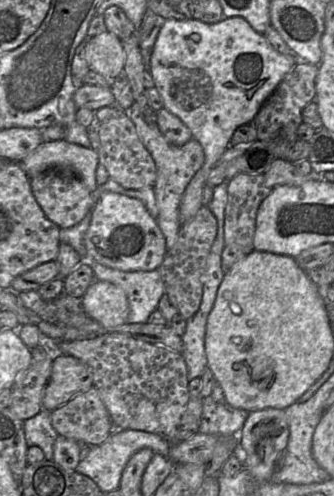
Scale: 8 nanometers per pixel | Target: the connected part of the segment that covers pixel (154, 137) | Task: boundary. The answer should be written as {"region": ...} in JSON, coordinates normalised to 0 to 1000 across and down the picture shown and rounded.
{"region":[[[407,204],[374,226],[380,236],[398,246],[422,286],[452,310],[467,333],[470,359],[458,373],[473,419],[467,448],[494,480],[500,508],[530,488],[533,470],[545,456],[536,440],[539,405],[560,373],[611,329],[611,302],[584,280],[572,280],[545,294],[503,288],[473,258],[467,234],[455,234],[455,244],[440,244],[431,238],[428,220]]]}

